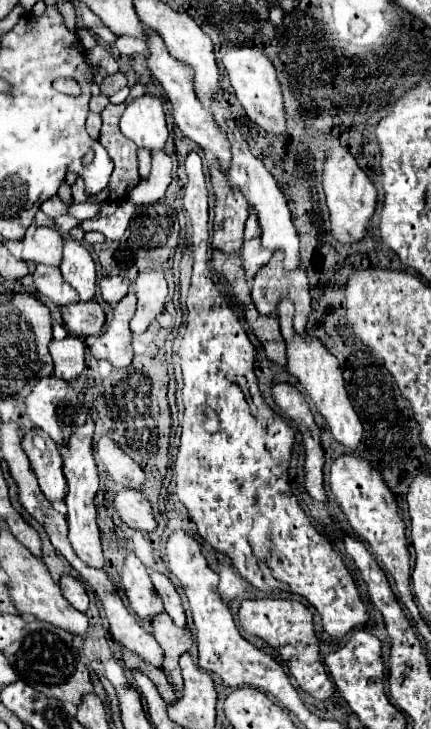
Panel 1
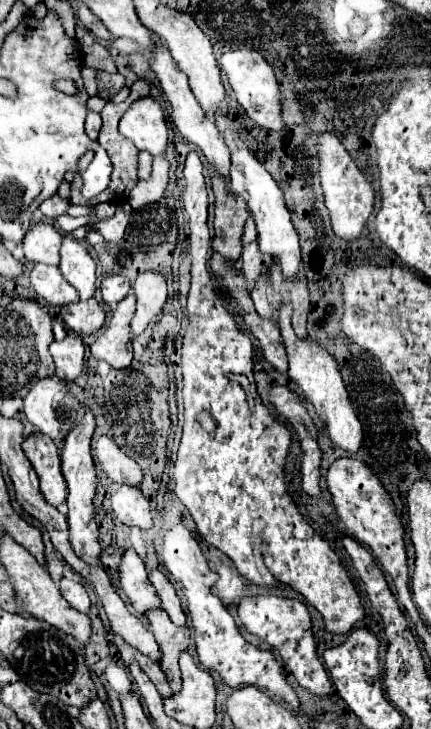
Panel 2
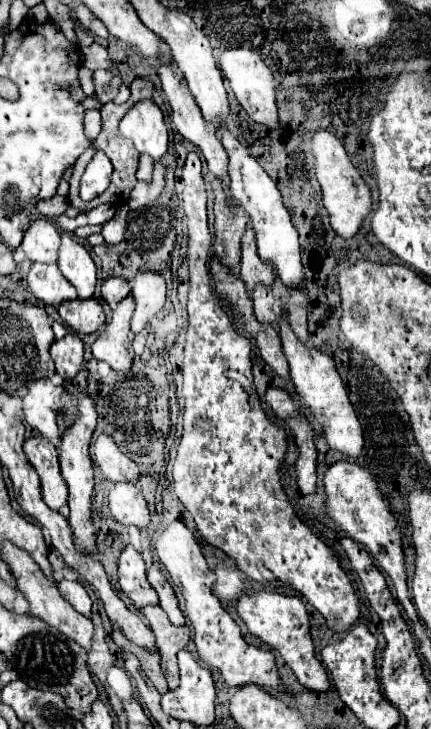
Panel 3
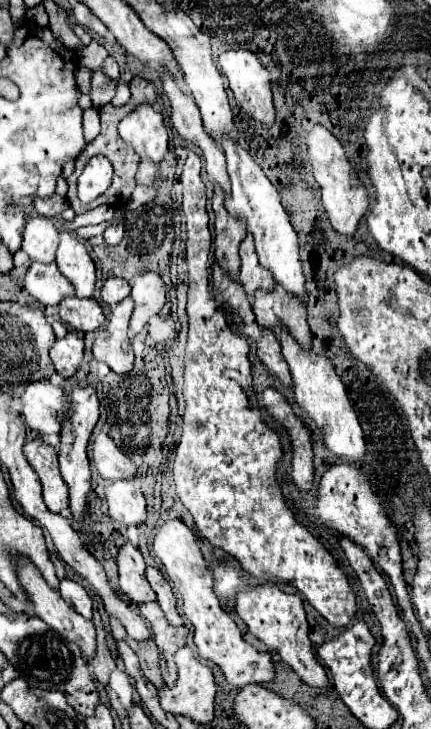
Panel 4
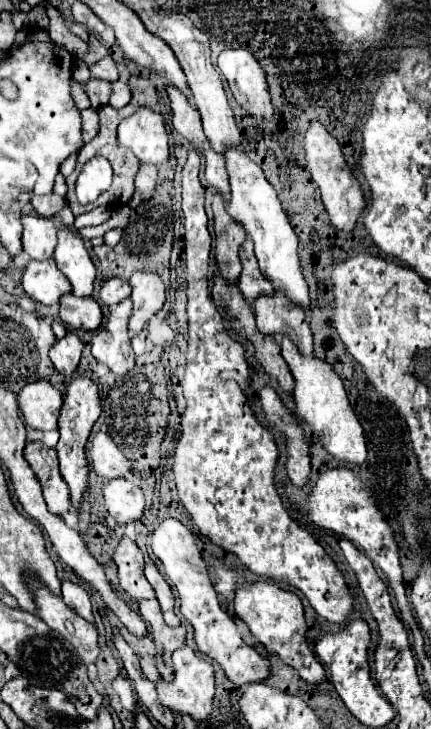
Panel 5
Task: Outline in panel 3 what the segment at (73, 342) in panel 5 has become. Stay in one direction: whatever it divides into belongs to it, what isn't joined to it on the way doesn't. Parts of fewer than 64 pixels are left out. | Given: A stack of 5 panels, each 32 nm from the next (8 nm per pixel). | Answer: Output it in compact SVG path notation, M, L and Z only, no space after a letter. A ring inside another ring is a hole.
M68 332L62 340L56 340L50 346L50 356L56 364L56 372L58 376L62 376L64 380L72 380L80 368L82 368L82 360L84 360L84 342L78 334Z

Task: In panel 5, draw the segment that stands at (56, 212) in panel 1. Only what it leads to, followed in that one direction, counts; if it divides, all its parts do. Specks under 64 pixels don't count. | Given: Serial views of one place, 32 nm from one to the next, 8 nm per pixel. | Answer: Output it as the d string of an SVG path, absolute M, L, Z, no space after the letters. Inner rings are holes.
M50 194L50 196L34 196L32 198L32 206L34 210L40 214L40 216L46 216L46 218L52 218L56 216L64 206L66 206L66 200L58 194Z

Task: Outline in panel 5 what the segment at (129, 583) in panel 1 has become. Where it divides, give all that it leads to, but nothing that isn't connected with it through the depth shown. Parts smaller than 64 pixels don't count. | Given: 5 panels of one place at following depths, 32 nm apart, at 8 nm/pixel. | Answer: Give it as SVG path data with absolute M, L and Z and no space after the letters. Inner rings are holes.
M122 538L116 552L114 552L114 562L118 566L118 578L120 578L120 588L136 602L154 598L154 590L148 584L144 576L144 556L140 548L130 540Z

